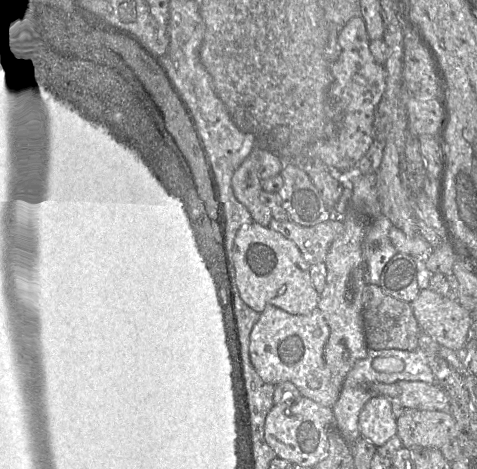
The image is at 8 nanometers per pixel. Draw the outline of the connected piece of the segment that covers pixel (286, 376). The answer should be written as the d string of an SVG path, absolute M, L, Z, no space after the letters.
M267 305L251 330L251 362L265 382L277 385L290 381L298 388L300 395L322 406L332 407L337 402L342 387L334 385L331 370L324 358L324 348L329 334L330 327L318 307L310 314L296 315Z

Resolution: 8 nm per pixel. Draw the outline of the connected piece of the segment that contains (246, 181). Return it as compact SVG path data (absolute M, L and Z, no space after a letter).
M257 144L238 167L232 177L233 192L250 212L253 222L268 226L272 220L269 207L261 200L262 180L259 177L259 155L261 144Z

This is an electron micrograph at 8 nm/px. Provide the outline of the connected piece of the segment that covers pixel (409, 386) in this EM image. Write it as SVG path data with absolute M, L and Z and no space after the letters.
M410 380L396 381L392 384L375 382L371 385L371 391L373 395L399 398L406 409L450 412L447 393L436 383Z

